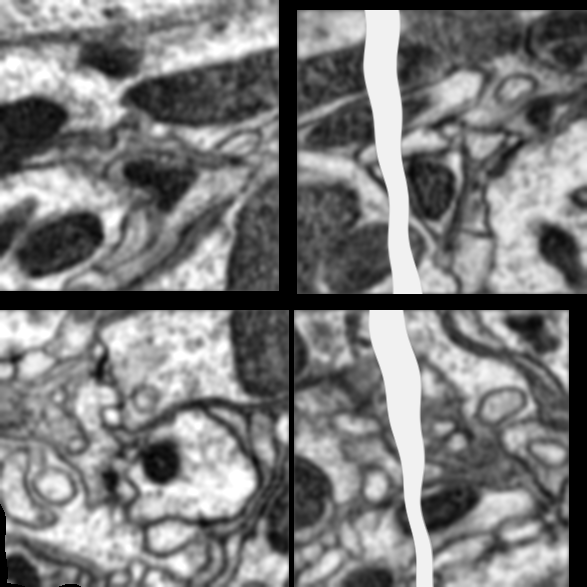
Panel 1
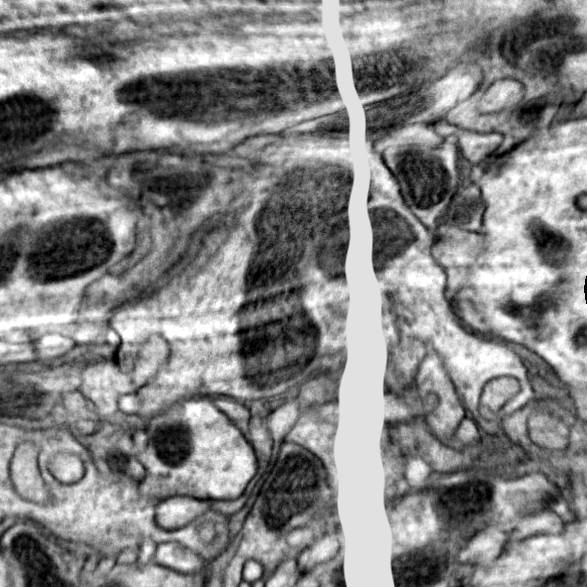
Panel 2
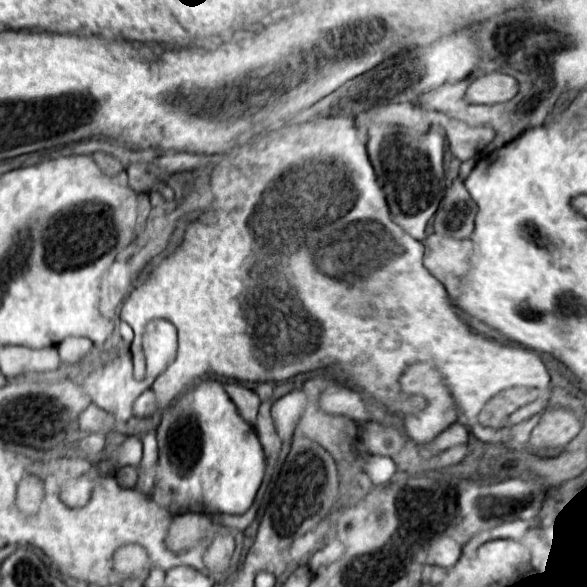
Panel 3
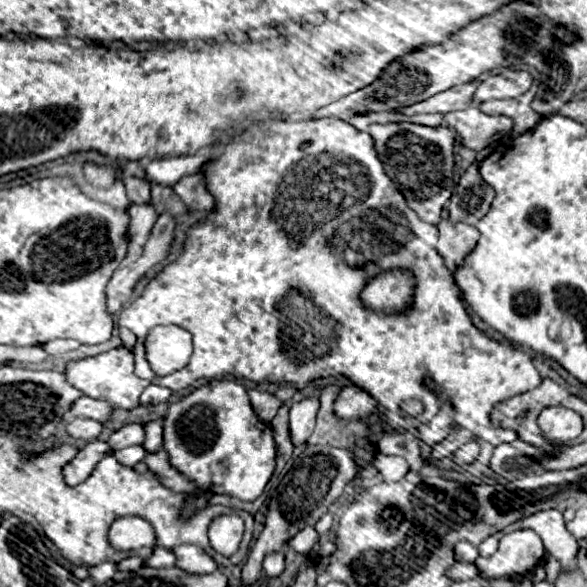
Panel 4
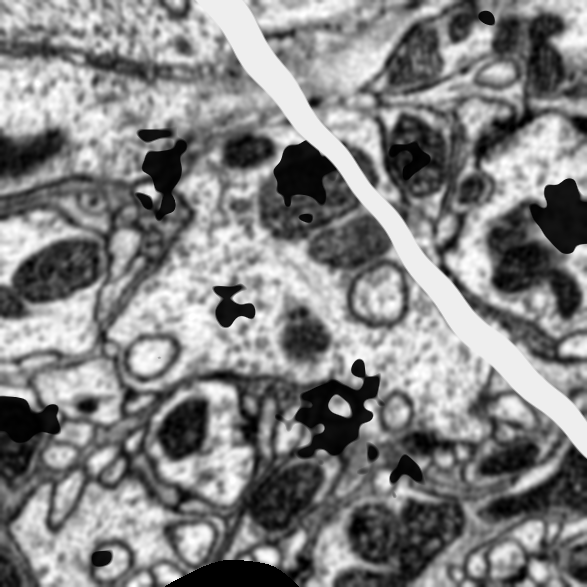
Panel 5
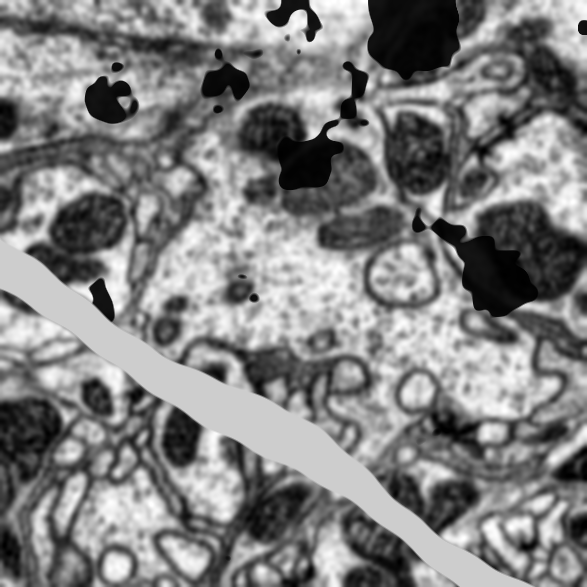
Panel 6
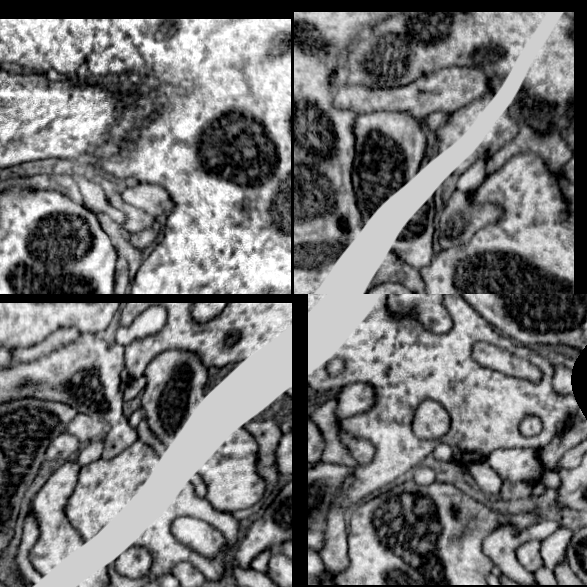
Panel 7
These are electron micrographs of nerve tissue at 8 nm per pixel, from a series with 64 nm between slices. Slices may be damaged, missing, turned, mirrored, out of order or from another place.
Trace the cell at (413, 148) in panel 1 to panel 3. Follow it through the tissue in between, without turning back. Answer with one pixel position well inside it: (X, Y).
(401, 114)

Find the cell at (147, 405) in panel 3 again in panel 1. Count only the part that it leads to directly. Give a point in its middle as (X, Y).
(112, 417)

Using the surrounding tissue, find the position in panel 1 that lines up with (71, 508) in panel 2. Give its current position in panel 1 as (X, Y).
(61, 529)

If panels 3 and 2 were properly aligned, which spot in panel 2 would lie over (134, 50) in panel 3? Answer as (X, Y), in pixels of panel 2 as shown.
(78, 48)

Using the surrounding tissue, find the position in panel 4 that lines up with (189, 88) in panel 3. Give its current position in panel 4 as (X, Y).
(183, 82)

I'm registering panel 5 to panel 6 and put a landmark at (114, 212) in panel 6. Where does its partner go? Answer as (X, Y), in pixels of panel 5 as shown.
(83, 257)

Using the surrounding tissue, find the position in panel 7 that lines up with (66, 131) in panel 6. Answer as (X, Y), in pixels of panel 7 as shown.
(33, 152)

